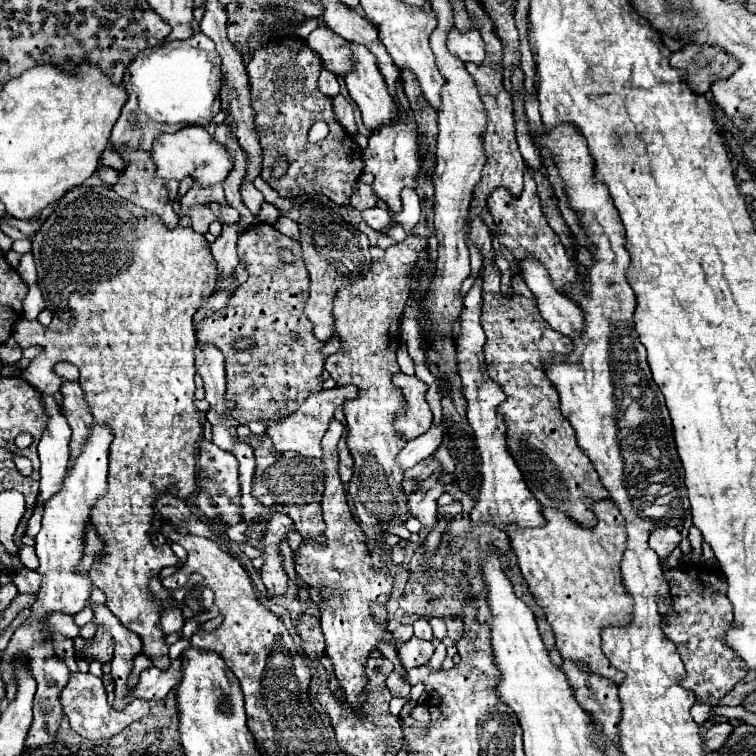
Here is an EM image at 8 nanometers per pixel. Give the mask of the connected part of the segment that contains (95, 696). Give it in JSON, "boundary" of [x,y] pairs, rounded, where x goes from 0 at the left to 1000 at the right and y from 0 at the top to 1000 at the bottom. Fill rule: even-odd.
{"boundary":[[[94,890],[91,893],[91,903],[86,906],[86,911],[81,914],[81,935],[94,956],[94,964],[99,970],[104,970],[112,978],[131,978],[131,975],[147,975],[157,967],[163,967],[165,962],[171,962],[173,956],[189,951],[197,946],[197,927],[194,925],[179,925],[173,927],[163,940],[152,940],[144,930],[142,930],[142,914],[136,909],[136,901],[120,890]]]}

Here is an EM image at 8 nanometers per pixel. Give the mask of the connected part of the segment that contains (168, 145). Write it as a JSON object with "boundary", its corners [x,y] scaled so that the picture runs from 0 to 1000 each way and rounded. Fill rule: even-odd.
{"boundary":[[[245,168],[234,176],[213,176],[205,181],[202,197],[197,202],[202,208],[208,234],[216,234],[216,237],[239,239],[245,231],[253,231],[266,245],[282,245],[295,239],[308,224],[306,205],[298,200],[295,192],[284,189],[269,168]]]}

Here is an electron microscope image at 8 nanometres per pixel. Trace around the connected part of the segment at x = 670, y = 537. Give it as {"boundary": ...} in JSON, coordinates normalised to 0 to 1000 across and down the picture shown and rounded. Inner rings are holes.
{"boundary":[[[890,697],[866,700],[858,710],[858,721],[872,734],[872,739],[882,739],[888,734],[888,729],[898,724],[898,718],[901,718],[901,705]]]}

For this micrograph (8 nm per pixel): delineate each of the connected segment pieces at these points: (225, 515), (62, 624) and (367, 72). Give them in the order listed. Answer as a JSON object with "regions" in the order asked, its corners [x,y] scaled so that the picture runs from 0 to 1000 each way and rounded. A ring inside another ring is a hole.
{"regions":[[[[266,583],[263,589],[263,628],[261,628],[261,652],[258,668],[274,684],[279,694],[316,694],[321,689],[321,671],[319,671],[319,644],[313,634],[313,607],[308,599],[290,594],[276,583]]],[[[70,811],[70,816],[62,816],[62,829],[70,837],[81,837],[91,845],[104,840],[104,829],[97,824],[97,816],[89,811]]],[[[462,57],[467,70],[467,89],[456,97],[456,112],[464,131],[472,136],[485,171],[499,171],[520,160],[522,139],[512,120],[509,104],[499,91],[499,81],[488,65],[472,57]]]]}

